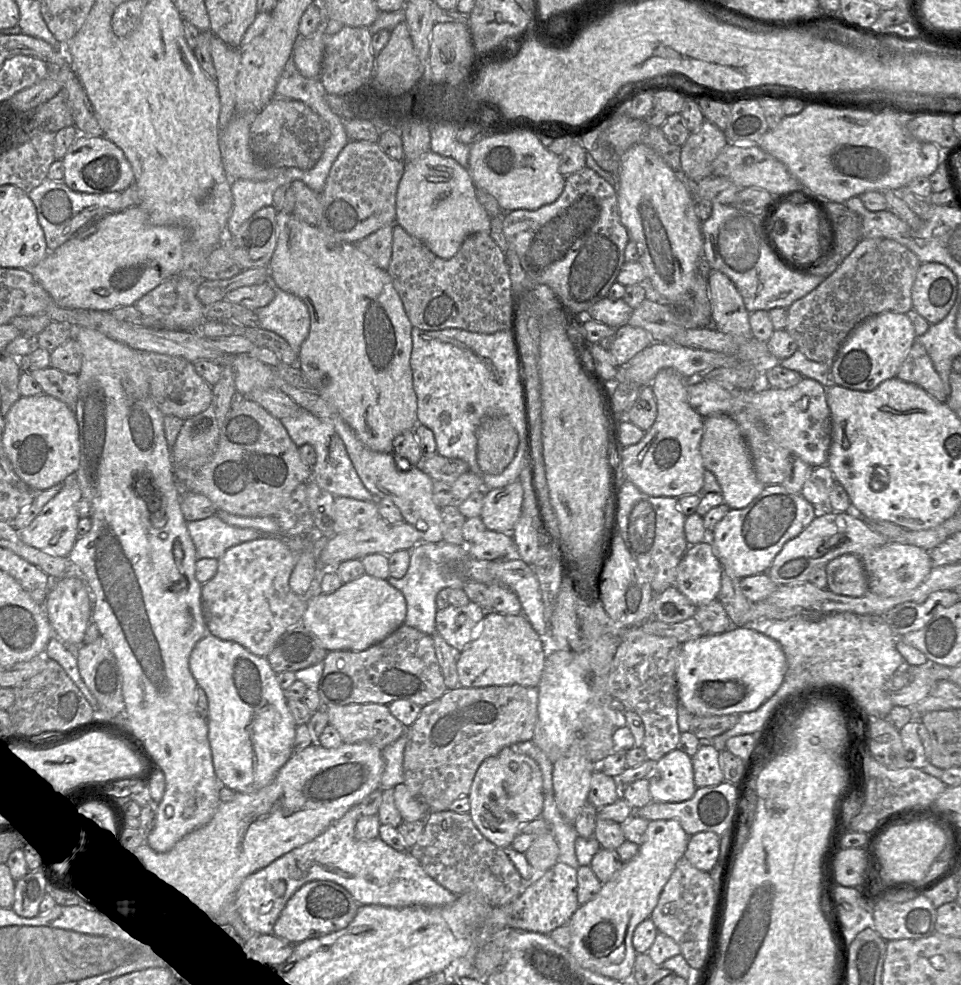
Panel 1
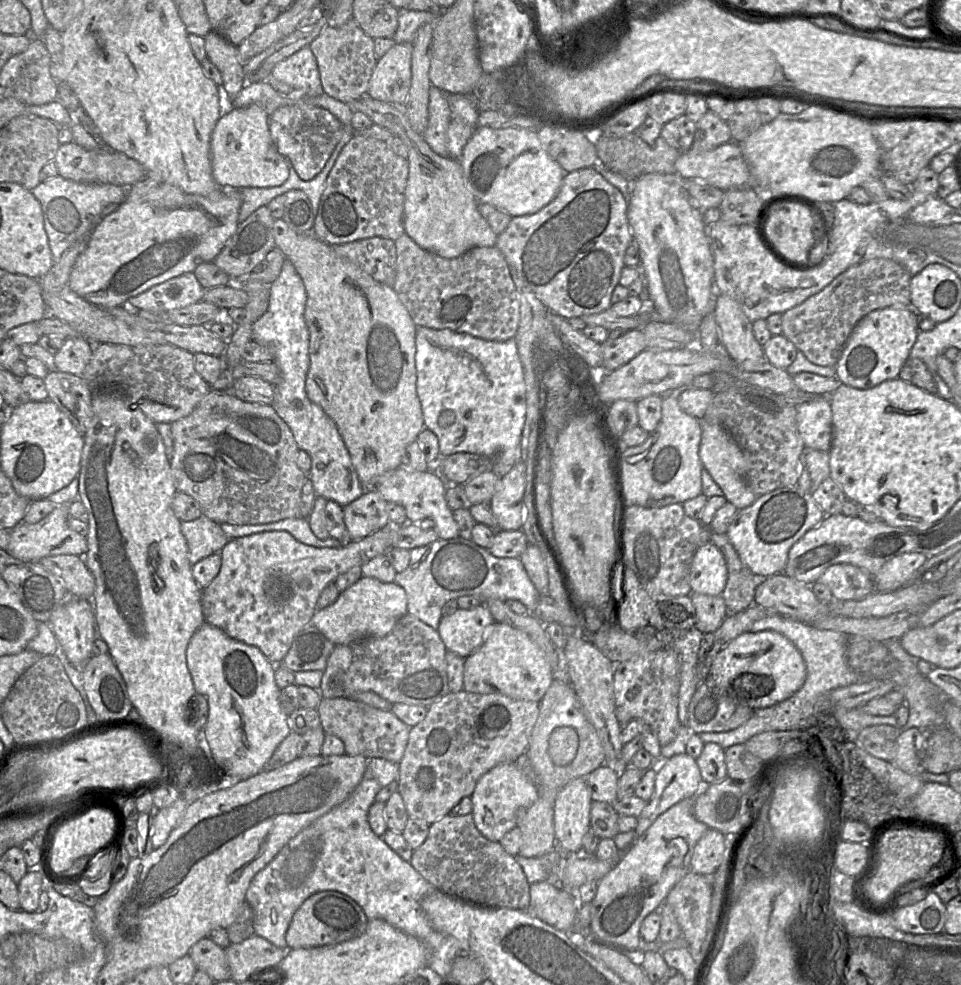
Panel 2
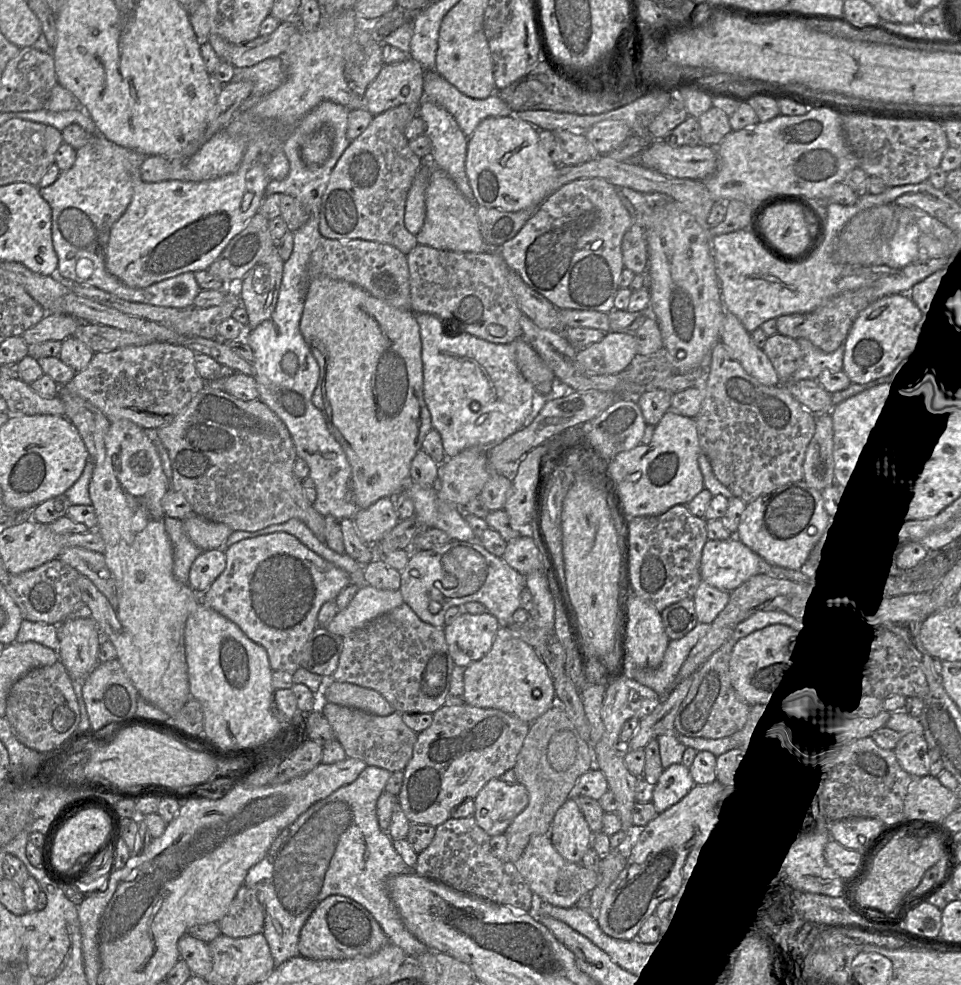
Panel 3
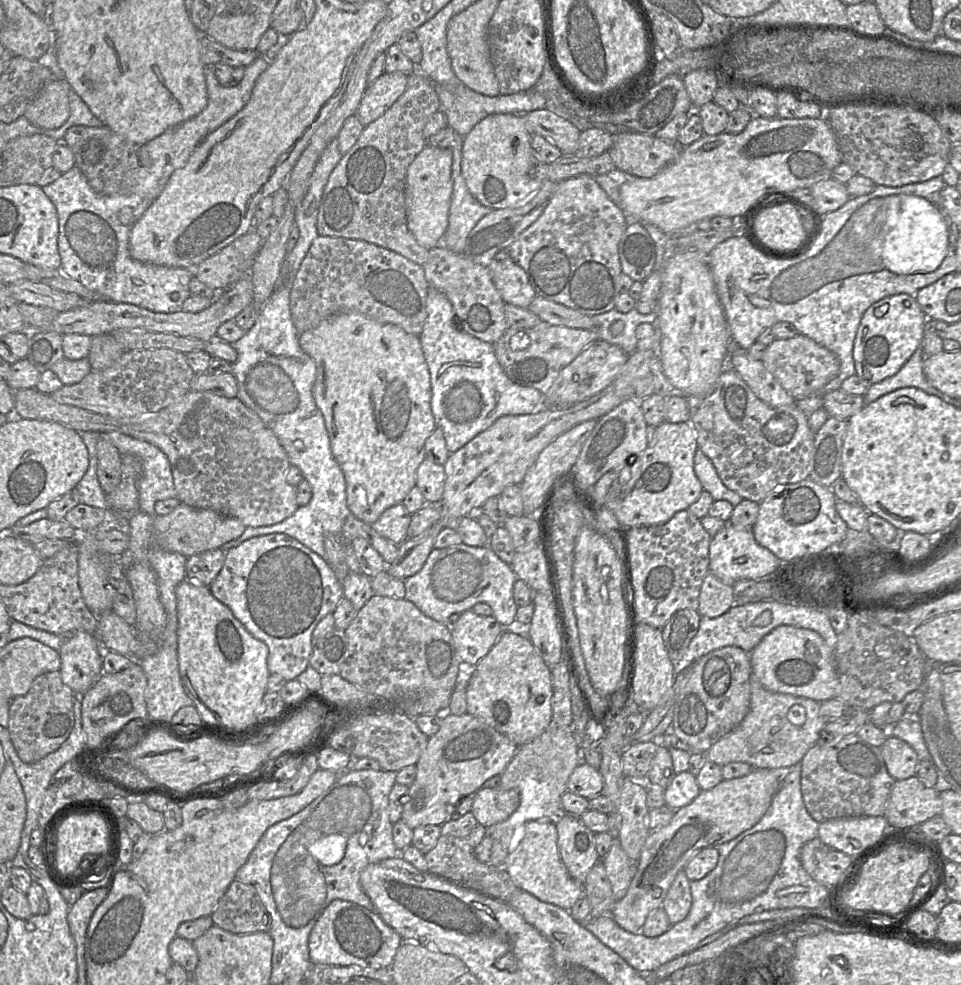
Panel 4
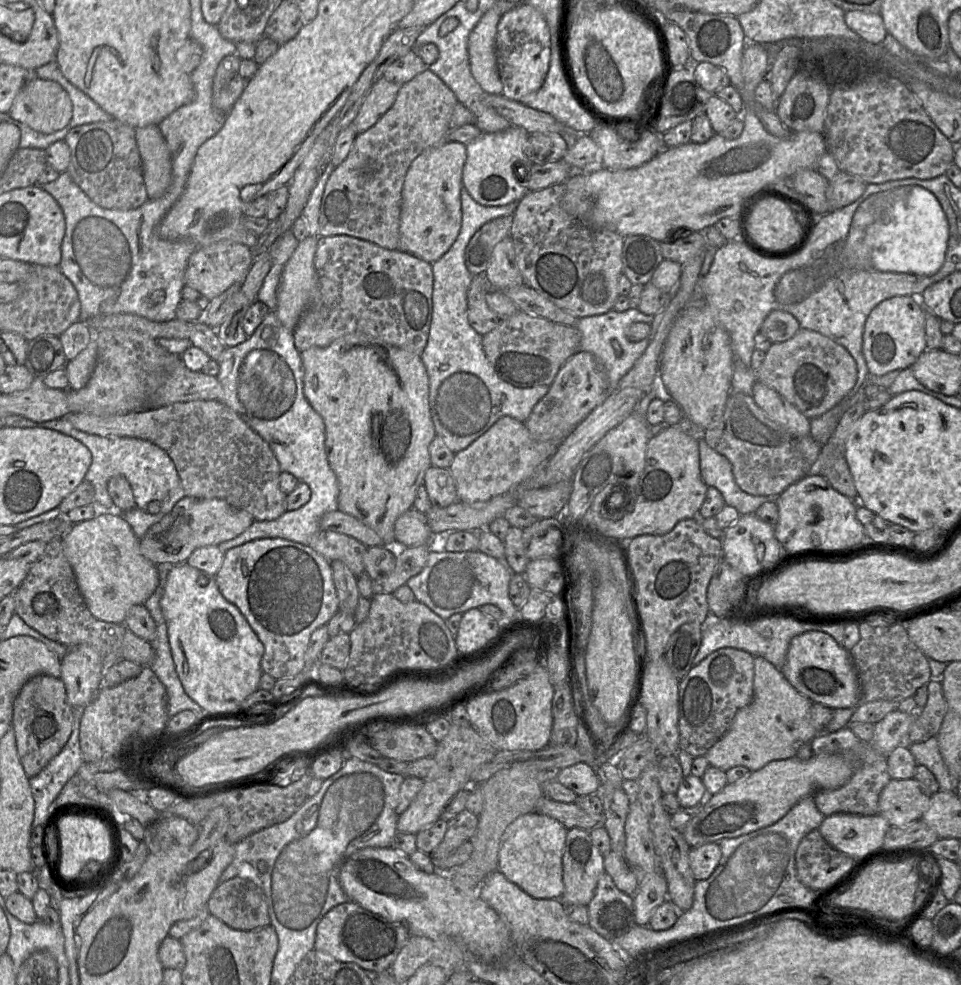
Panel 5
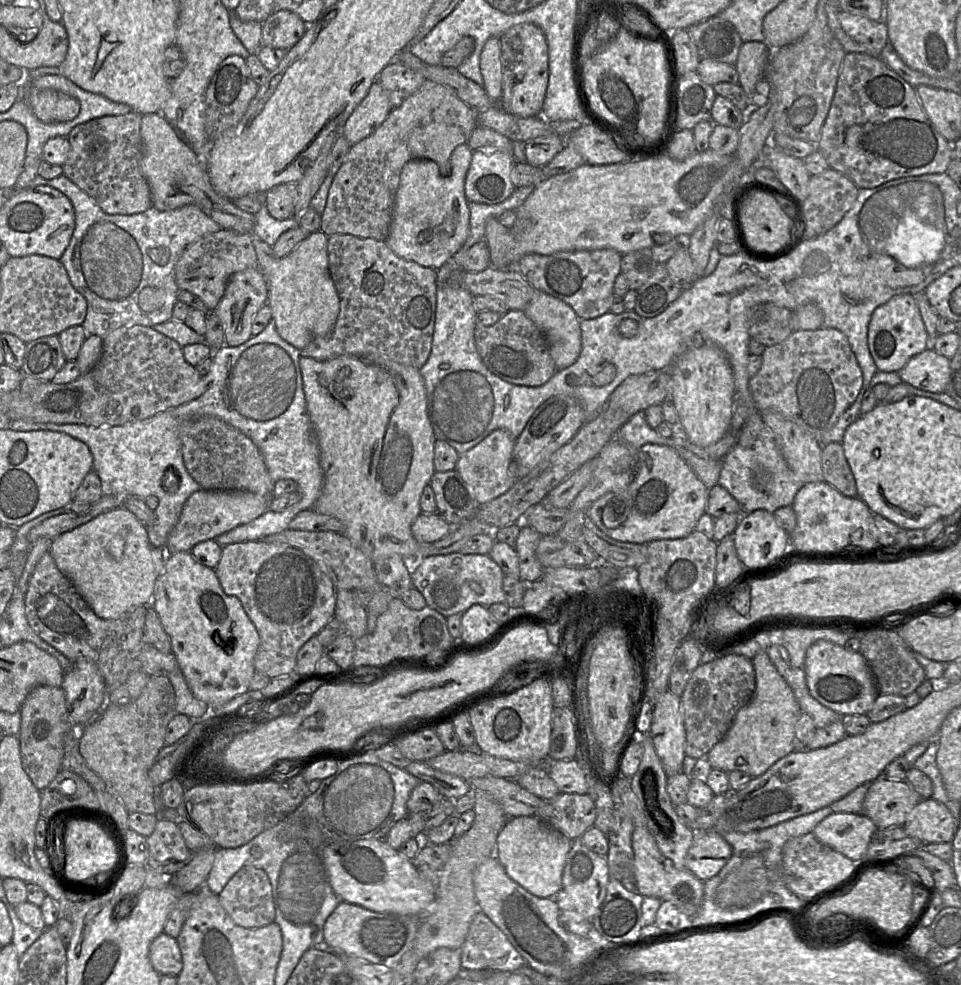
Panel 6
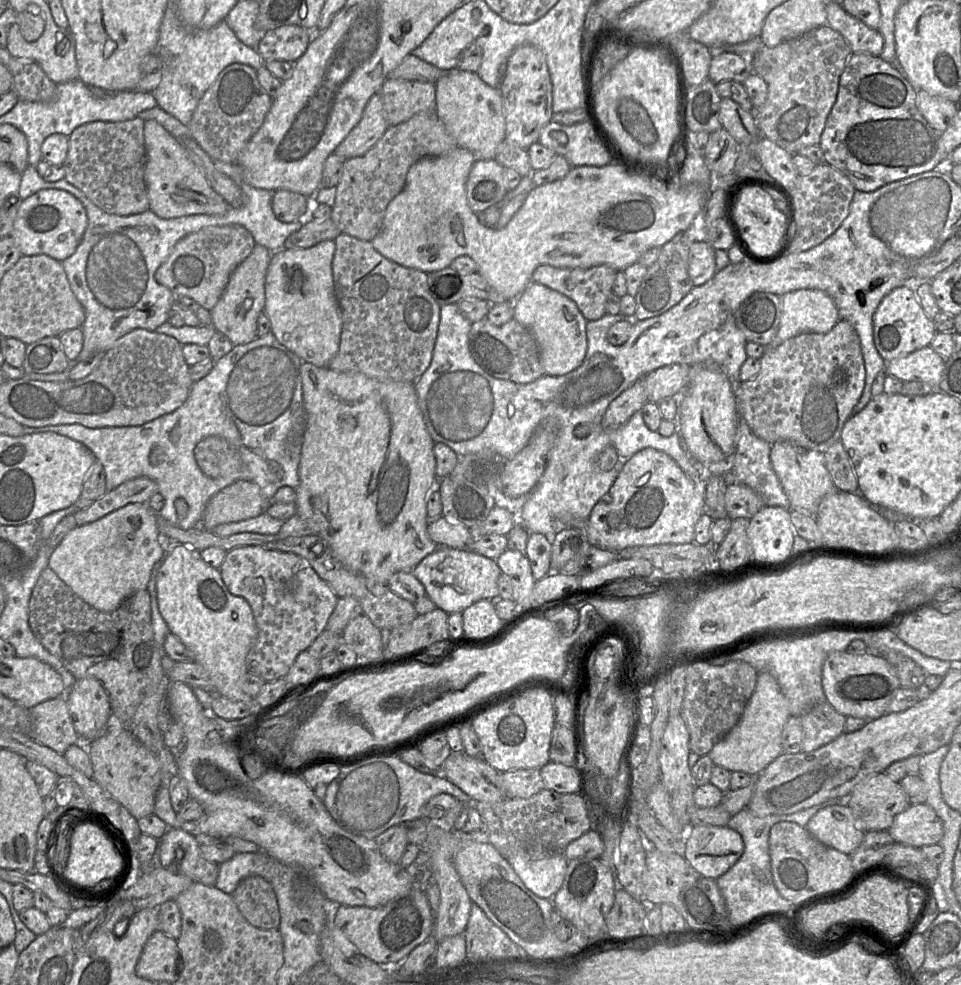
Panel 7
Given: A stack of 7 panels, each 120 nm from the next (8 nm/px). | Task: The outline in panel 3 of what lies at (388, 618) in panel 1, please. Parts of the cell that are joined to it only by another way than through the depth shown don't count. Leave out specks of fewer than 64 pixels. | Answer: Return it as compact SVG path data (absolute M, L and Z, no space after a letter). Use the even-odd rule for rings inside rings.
M363 584L348 606L339 610L325 628L344 637L403 603L399 590L377 589L368 584Z

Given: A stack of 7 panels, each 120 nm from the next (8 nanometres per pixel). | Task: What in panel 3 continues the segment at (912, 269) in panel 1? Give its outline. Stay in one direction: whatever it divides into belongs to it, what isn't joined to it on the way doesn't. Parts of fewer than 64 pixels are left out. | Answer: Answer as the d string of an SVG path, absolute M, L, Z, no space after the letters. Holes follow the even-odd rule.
M873 287L842 291L810 312L777 317L778 333L795 339L805 338L826 353L834 352L845 341L859 313L879 298L878 289Z

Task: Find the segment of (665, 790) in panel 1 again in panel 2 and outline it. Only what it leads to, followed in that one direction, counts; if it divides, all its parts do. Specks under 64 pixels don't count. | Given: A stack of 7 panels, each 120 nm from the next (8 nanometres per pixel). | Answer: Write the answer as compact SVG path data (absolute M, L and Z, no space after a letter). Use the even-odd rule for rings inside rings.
M686 753L674 755L669 759L663 760L657 767L652 797L637 818L638 823L634 830L636 839L640 837L661 814L679 801L697 795L703 787L708 785L710 784L704 784L702 781L696 759Z

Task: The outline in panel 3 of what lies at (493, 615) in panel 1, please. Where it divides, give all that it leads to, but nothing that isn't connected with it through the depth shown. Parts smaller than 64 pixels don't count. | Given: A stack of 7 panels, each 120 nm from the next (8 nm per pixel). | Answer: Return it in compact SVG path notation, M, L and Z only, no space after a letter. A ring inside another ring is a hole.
M500 626L490 651L465 668L464 701L475 707L499 709L530 724L557 702L548 668L508 626Z

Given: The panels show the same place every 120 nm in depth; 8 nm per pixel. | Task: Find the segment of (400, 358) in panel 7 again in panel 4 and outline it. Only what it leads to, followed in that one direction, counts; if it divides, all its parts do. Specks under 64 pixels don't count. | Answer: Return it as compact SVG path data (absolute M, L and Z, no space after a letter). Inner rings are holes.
M318 236L291 281L290 311L298 334L340 313L359 313L420 336L427 318L429 284L423 267L364 240Z

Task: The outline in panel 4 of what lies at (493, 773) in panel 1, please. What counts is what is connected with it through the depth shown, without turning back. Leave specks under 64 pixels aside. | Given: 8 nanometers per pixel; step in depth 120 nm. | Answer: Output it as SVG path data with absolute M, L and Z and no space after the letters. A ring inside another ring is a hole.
M480 788L474 795L471 812L479 823L490 828L509 818L519 804L518 789Z

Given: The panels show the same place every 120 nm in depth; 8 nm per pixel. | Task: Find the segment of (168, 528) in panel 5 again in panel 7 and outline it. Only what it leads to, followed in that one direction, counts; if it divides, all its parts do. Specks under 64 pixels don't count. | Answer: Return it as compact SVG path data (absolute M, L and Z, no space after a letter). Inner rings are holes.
M238 480L210 498L205 506L200 527L211 530L220 524L253 518L265 513L269 504L256 483Z

